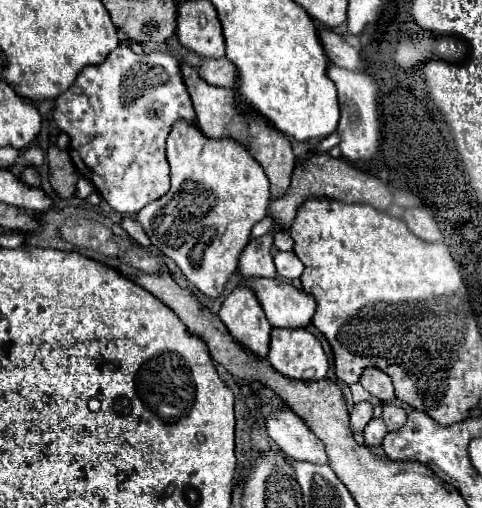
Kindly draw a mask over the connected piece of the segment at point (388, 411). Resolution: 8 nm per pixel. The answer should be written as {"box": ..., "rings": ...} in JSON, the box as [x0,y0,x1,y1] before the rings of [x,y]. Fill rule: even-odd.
{"box":[382,404,406,430],"rings":[[[382,404],[382,420],[388,430],[396,430],[404,426],[406,412],[396,404]]]}

